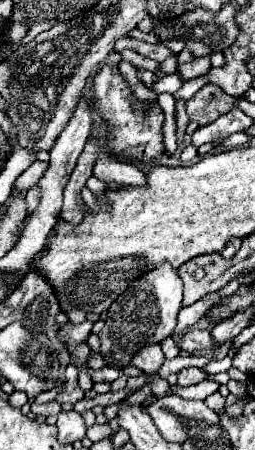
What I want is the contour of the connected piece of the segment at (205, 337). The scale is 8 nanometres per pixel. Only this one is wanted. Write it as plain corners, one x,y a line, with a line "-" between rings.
192,329
188,333
182,335
182,341
180,341
180,349
184,351
206,351
206,349
214,349
218,343
212,339
210,331
198,331
198,329

